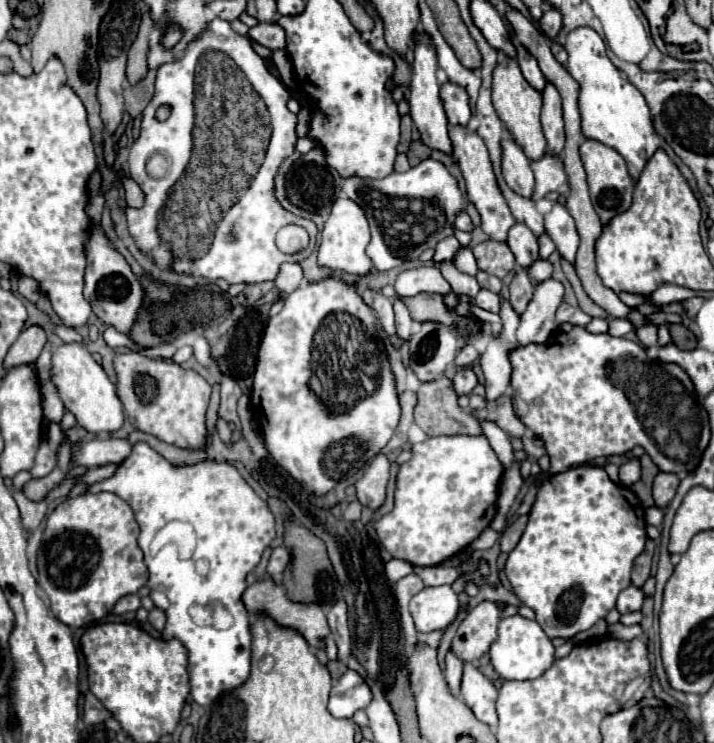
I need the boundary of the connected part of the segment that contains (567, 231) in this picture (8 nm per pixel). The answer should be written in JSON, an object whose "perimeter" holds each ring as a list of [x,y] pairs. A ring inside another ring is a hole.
{"perimeter":[[[555,202],[551,212],[545,214],[545,232],[551,236],[561,256],[573,262],[579,246],[579,236],[575,230],[575,222],[563,204]]]}

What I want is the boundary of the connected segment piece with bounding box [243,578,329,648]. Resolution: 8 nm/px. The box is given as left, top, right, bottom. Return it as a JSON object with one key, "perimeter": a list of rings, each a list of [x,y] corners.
{"perimeter":[[[273,578],[255,582],[253,586],[249,586],[249,588],[245,590],[245,594],[243,594],[243,602],[245,602],[245,606],[247,606],[249,612],[253,612],[253,614],[265,612],[265,614],[271,616],[279,626],[297,630],[297,632],[309,642],[311,648],[323,648],[321,638],[329,634],[329,624],[327,624],[327,618],[325,618],[325,612],[321,610],[321,606],[317,606],[317,604],[295,604],[295,602],[287,600],[285,588],[283,588],[279,582],[275,582]]]}

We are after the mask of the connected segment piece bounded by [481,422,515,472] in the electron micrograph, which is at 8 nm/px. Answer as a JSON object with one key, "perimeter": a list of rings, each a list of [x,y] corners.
{"perimeter":[[[485,422],[485,424],[481,424],[481,428],[483,428],[483,434],[485,434],[485,438],[489,440],[491,448],[495,450],[497,458],[501,460],[503,472],[507,472],[507,470],[513,466],[513,462],[515,462],[509,436],[507,436],[499,426],[495,426],[495,424],[487,424],[487,422]]]}

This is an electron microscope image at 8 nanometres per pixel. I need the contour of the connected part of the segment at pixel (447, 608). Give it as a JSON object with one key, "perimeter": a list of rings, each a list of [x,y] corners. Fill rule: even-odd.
{"perimeter":[[[427,586],[411,598],[409,612],[419,632],[447,628],[459,610],[457,594],[451,586]]]}

